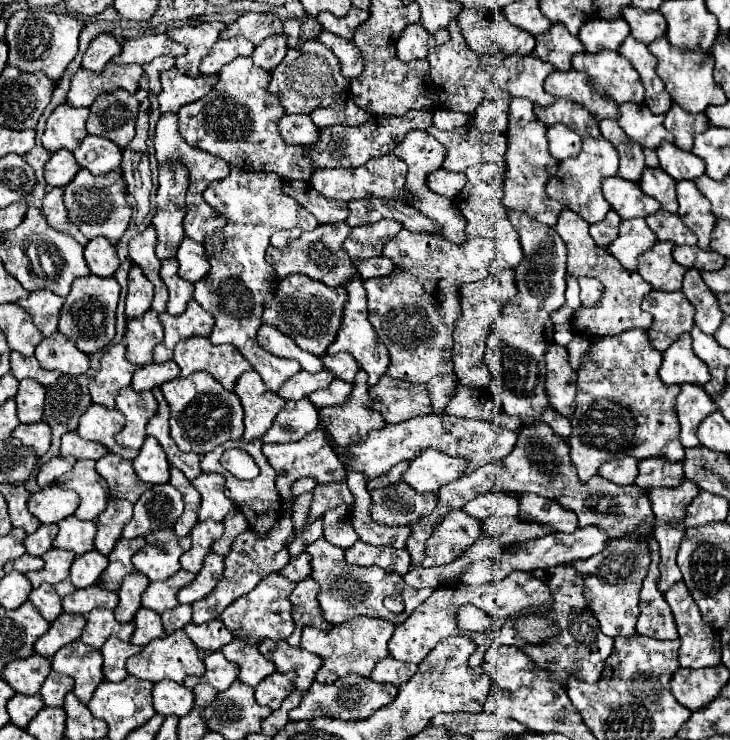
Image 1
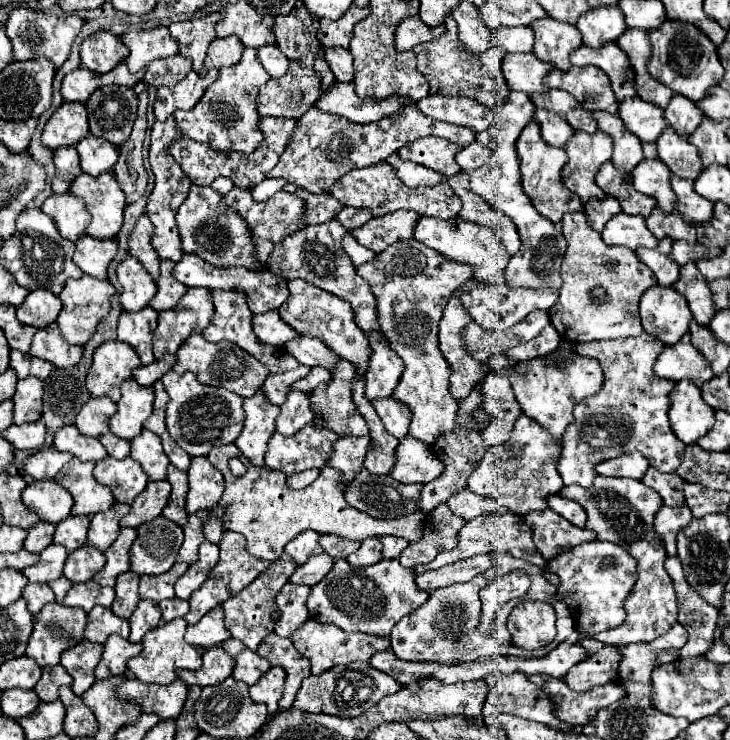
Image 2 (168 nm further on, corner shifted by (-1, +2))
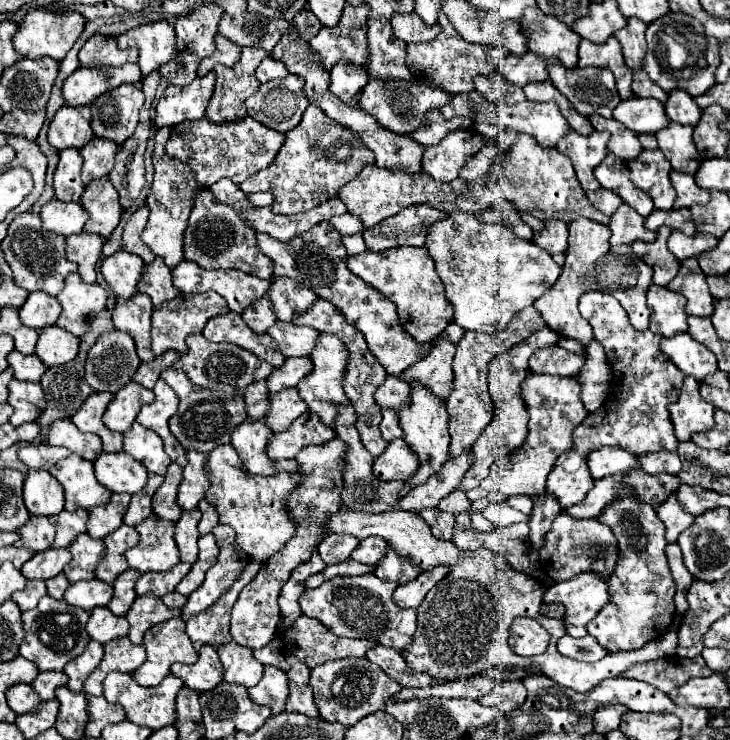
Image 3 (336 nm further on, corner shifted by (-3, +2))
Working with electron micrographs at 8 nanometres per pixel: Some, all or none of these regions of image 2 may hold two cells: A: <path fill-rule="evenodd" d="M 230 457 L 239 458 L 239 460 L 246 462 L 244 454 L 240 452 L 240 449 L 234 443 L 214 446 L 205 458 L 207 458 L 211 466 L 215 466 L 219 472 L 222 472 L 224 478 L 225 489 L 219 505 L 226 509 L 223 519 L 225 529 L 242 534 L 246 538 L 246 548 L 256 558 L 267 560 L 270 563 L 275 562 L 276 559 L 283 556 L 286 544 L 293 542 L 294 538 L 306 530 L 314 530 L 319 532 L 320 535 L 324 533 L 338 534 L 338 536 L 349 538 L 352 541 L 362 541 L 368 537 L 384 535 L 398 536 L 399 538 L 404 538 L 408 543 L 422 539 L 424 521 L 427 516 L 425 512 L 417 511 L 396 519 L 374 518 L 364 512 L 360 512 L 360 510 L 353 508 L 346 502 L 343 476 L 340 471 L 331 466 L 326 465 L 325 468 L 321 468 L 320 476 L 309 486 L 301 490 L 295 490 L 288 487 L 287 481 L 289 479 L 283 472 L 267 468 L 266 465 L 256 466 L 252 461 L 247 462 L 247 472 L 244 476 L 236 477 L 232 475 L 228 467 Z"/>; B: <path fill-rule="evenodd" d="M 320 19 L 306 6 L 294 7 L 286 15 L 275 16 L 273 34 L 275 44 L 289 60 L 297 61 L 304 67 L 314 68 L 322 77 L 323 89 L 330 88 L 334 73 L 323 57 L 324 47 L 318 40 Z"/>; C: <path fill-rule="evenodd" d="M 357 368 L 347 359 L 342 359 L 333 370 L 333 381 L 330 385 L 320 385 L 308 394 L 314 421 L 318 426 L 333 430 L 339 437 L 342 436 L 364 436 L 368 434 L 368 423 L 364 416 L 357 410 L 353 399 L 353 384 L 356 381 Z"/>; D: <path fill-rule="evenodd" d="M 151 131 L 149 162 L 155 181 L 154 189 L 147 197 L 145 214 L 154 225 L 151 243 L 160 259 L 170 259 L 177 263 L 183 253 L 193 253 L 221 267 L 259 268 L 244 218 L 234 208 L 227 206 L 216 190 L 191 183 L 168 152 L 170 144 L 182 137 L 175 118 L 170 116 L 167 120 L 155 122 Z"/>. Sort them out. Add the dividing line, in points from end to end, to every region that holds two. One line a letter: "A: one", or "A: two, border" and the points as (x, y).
A: one
B: one
C: one
D: two, border (191, 183), (187, 195), (177, 209), (174, 218), (180, 247), (183, 252)

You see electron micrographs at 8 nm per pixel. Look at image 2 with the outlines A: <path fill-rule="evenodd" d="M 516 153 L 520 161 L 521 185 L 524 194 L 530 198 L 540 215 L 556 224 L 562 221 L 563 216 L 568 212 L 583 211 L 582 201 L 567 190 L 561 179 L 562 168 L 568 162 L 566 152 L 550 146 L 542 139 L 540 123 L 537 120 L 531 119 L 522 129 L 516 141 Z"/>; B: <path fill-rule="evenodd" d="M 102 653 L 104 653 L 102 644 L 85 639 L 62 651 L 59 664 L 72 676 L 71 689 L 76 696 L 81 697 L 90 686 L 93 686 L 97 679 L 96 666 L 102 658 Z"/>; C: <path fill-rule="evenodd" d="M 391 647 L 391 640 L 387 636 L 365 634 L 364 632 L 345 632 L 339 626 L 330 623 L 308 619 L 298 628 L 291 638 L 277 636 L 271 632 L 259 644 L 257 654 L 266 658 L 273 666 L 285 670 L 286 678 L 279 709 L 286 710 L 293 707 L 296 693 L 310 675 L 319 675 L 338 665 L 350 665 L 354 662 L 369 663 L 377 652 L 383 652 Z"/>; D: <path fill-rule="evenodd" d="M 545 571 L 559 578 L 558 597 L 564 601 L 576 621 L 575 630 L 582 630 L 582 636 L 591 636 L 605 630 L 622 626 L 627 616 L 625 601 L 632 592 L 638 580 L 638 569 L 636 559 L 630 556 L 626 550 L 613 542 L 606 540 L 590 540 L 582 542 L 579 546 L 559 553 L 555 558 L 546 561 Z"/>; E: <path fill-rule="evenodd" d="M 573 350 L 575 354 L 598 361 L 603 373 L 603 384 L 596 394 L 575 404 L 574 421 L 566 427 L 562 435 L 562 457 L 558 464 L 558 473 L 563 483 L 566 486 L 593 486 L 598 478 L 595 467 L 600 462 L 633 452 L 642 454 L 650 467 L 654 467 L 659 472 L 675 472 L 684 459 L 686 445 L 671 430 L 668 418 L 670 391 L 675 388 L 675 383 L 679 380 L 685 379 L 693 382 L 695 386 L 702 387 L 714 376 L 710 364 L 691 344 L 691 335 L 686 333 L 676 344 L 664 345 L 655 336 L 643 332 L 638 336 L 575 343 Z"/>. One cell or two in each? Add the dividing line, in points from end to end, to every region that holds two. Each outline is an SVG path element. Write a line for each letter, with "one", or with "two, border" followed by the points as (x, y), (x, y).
A: one
B: one
C: two, border (290, 638), (295, 648), (309, 661), (311, 674)
D: one
E: two, border (665, 345), (653, 363), (652, 369), (659, 377), (665, 377), (674, 383)

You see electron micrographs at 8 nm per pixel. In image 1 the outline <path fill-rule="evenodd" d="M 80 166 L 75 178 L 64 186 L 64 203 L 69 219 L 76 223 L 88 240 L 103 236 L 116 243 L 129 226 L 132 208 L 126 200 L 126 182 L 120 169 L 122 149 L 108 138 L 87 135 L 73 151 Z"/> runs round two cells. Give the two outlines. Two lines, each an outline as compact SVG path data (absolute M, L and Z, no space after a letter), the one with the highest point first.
M87 135L73 151L80 168L94 175L118 171L122 161L122 149L108 138Z
M80 168L75 178L64 186L64 203L69 219L76 223L80 232L88 240L103 236L116 243L129 226L132 208L126 200L126 182L121 171L108 172L105 175L94 175Z

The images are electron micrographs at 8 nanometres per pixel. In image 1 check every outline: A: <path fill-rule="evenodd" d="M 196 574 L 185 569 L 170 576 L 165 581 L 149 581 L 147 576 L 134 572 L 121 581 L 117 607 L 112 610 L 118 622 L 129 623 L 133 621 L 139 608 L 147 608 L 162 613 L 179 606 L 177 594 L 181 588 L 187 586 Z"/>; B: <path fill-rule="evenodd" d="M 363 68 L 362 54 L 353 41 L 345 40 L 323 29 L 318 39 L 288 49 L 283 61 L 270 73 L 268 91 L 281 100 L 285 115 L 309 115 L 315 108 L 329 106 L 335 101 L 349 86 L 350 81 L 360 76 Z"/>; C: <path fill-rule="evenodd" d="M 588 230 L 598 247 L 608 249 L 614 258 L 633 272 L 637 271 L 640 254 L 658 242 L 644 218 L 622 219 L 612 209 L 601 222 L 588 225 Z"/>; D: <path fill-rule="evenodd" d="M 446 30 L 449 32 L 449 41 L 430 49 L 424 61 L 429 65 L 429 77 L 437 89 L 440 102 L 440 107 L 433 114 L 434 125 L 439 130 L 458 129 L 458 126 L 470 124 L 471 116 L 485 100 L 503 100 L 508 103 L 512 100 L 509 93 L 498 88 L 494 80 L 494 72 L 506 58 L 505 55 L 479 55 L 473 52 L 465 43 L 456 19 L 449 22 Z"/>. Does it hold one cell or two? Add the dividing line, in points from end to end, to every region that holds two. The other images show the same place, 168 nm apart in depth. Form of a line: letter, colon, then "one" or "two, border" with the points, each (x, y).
A: two, border (150, 581), (140, 596), (140, 604), (142, 606)
B: two, border (317, 40), (336, 57), (340, 73), (350, 80)
C: two, border (622, 219), (618, 224), (616, 236), (608, 244), (608, 248)
D: two, border (440, 107), (462, 111), (470, 116)

